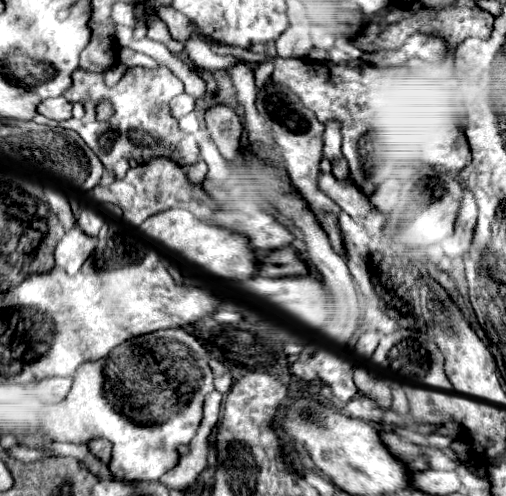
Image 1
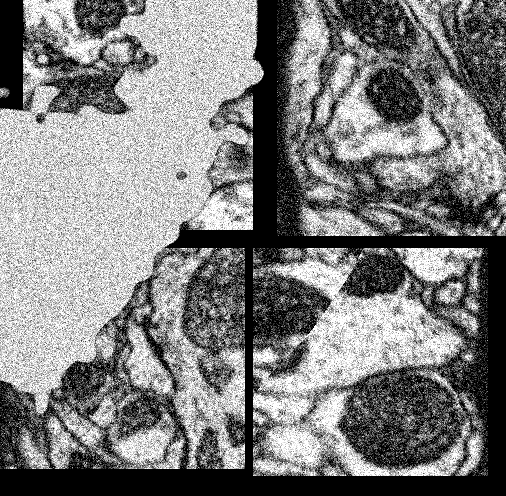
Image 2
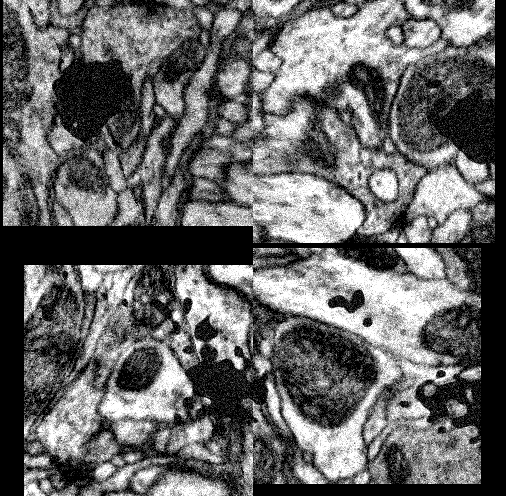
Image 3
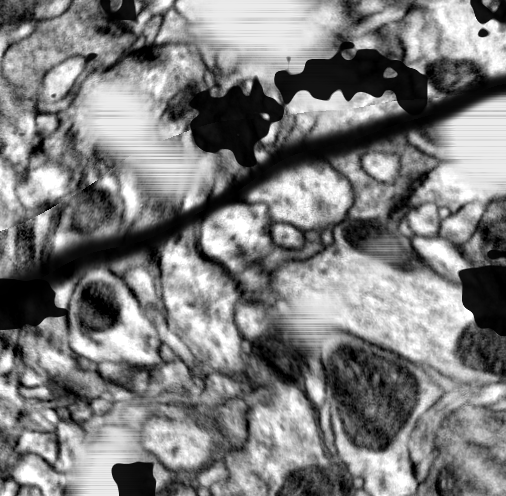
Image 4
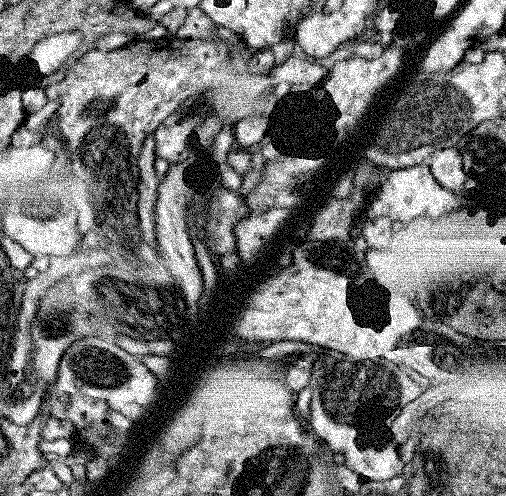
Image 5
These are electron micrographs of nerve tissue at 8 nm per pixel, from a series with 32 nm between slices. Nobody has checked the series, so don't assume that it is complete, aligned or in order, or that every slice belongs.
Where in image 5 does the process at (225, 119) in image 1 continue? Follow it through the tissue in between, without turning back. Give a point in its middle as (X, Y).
(250, 131)

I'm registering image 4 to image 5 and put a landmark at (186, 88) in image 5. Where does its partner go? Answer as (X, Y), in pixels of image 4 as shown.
(170, 89)

